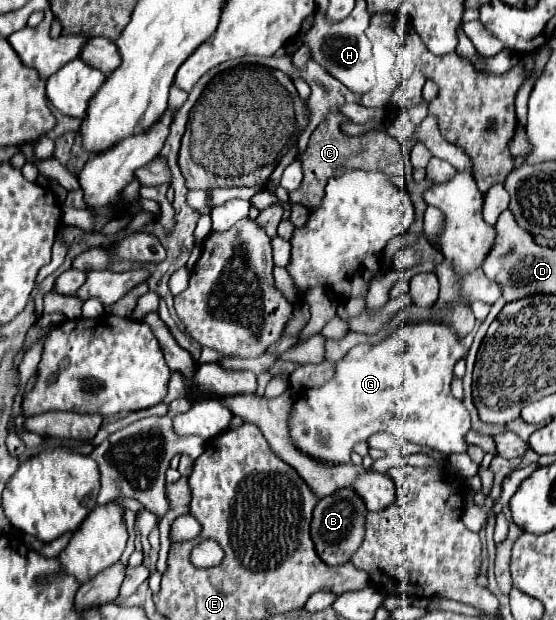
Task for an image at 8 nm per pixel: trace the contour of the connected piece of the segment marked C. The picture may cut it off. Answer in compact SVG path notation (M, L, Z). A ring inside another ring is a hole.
M329 111L327 117L317 125L317 129L311 133L307 151L299 157L303 163L303 181L297 191L289 193L289 201L303 205L313 213L321 205L323 199L323 189L331 177L339 177L341 173L347 173L349 169L369 169L369 171L379 171L389 177L399 177L391 179L397 189L405 189L405 175L403 175L403 155L399 143L389 137L385 131L371 131L365 137L347 137L339 131L341 121L347 121L339 111Z

